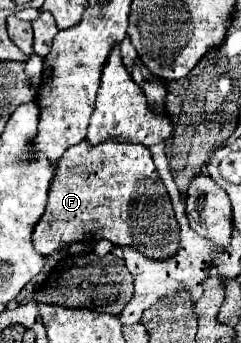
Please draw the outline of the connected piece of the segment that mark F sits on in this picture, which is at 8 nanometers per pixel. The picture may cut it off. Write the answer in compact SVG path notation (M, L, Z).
M107 140L103 144L89 146L87 142L81 142L71 146L57 162L57 176L49 190L47 210L33 232L35 250L41 256L49 256L51 252L69 244L95 244L103 238L115 246L131 246L153 260L167 260L179 252L179 222L175 218L169 194L155 170L151 154L141 144Z

